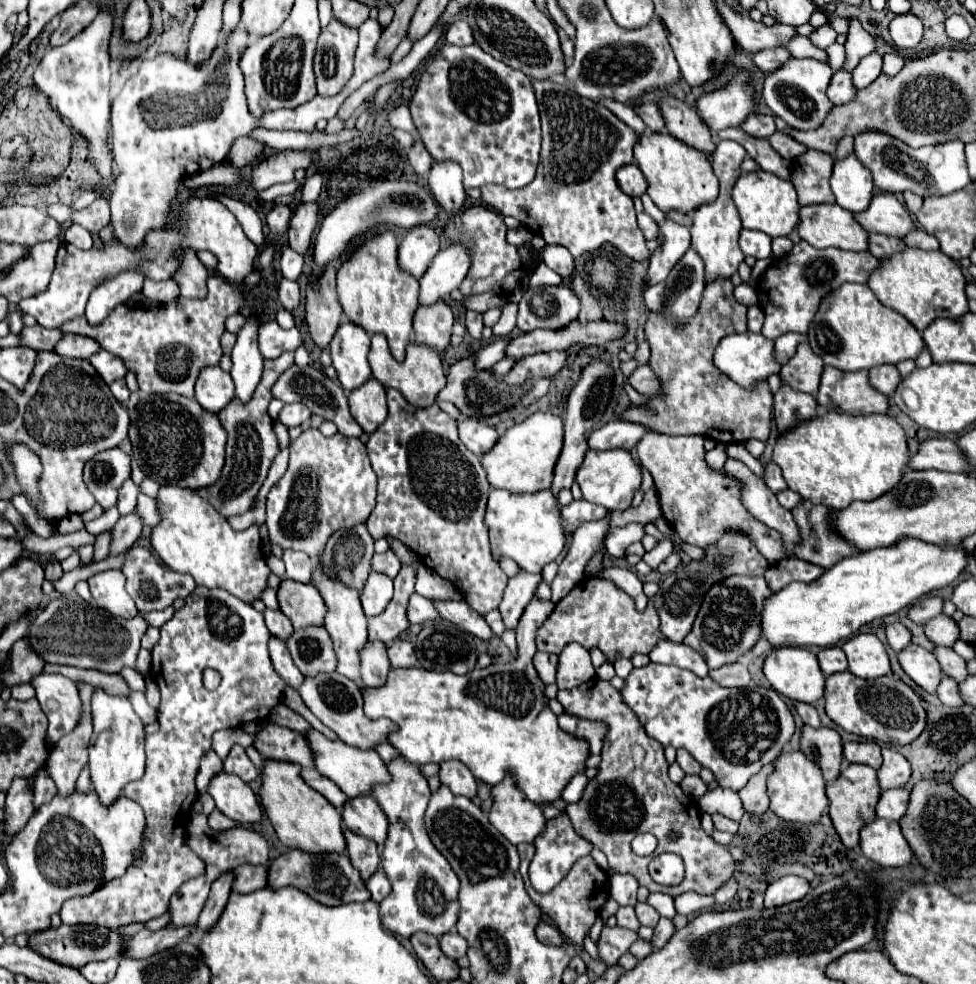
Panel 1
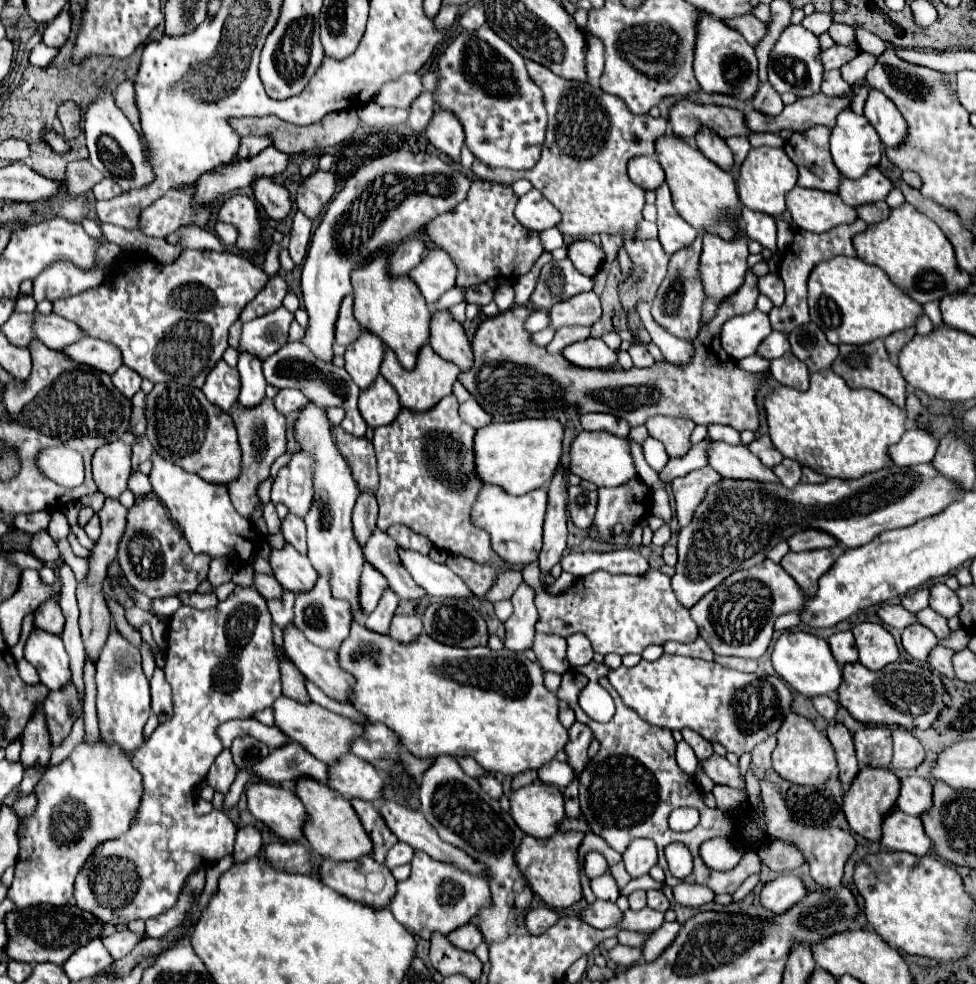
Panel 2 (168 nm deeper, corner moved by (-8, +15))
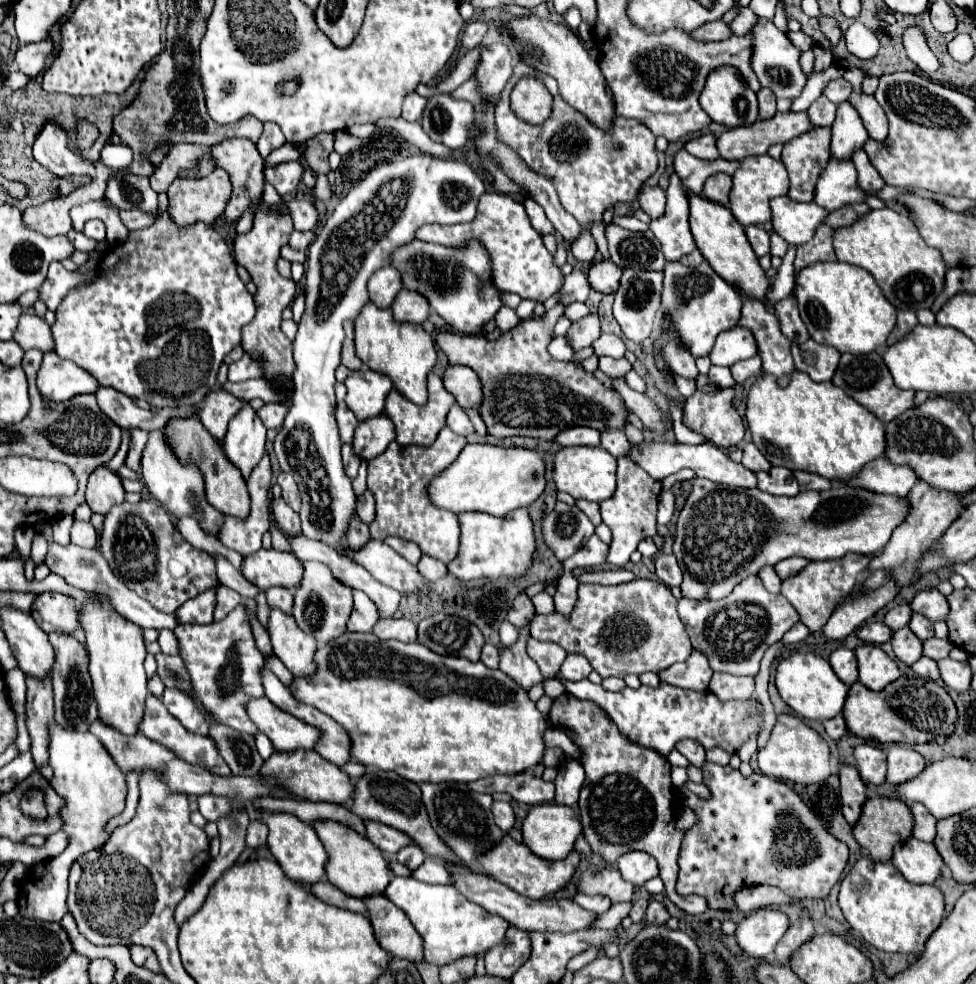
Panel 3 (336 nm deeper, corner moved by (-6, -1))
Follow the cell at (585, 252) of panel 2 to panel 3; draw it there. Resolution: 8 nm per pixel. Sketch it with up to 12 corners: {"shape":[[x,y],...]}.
{"shape":[[610,260],[592,262],[590,288],[614,294],[622,270]]}

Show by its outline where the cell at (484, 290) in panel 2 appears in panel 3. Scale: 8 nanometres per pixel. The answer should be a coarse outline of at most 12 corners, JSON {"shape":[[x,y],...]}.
{"shape":[[414,240],[392,266],[456,332],[502,308],[478,242]]}

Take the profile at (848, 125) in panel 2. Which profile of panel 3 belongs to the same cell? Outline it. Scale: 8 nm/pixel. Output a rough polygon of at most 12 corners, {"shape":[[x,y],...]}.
{"shape":[[850,102],[832,124],[832,158],[852,160],[868,132]]}

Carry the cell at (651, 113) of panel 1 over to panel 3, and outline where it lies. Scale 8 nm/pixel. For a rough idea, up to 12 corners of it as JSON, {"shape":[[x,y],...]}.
{"shape":[[704,134],[684,144],[696,158],[718,158],[716,136]]}

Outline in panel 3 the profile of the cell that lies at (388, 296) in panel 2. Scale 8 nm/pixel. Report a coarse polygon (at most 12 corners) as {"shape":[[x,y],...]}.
{"shape":[[368,302],[354,320],[362,362],[426,404],[432,336]]}

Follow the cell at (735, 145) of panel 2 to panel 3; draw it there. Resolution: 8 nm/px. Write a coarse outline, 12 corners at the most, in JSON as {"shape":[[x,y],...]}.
{"shape":[[680,150],[674,172],[692,192],[716,172],[732,176],[738,160],[700,160]]}

